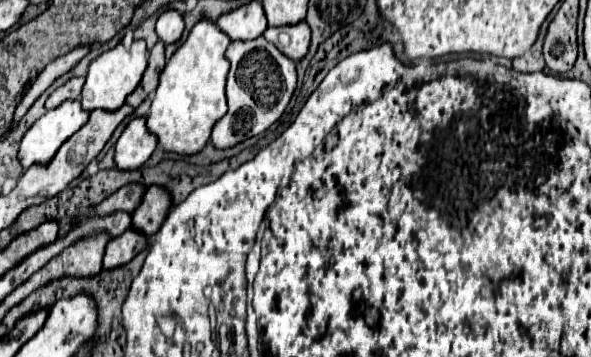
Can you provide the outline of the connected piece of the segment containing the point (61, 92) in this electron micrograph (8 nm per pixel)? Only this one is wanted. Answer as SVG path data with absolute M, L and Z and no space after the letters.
M72 78L72 80L68 80L64 86L56 88L48 96L46 110L54 110L54 108L60 106L60 102L66 102L66 100L78 100L80 92L82 92L82 86L84 86L84 78Z

